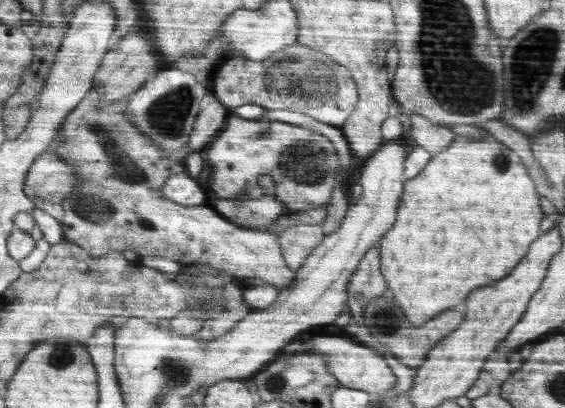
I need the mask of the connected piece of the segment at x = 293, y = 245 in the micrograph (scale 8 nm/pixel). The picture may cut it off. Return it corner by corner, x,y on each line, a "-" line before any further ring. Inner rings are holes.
295,224
277,230
284,260
296,271
303,267
313,249
323,241
322,224

